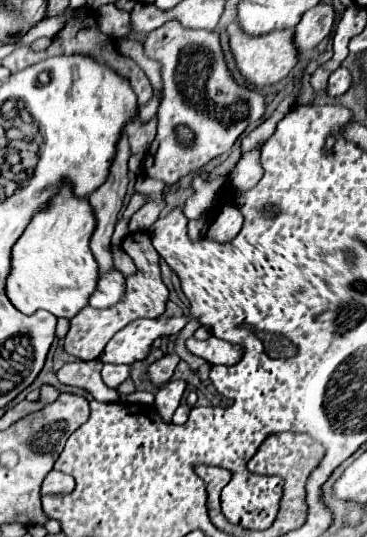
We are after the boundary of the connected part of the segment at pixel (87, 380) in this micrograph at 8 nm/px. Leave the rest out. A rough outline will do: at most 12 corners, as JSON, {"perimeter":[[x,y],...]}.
{"perimeter":[[102,360],[66,362],[62,384],[92,392],[98,402],[118,402],[100,376]]}

